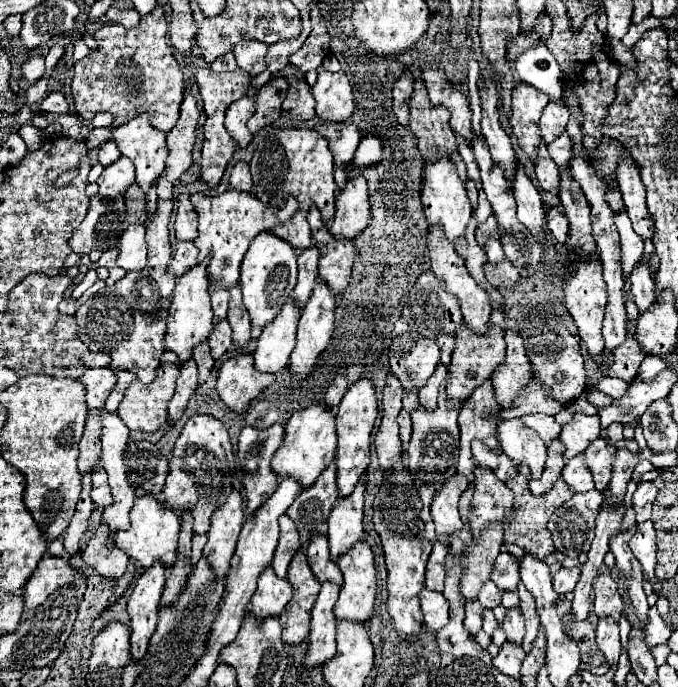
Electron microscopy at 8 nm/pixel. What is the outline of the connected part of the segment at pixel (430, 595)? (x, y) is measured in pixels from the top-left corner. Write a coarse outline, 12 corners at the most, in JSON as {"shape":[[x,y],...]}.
{"shape":[[424,588],[420,604],[424,626],[438,632],[448,622],[442,592]]}

